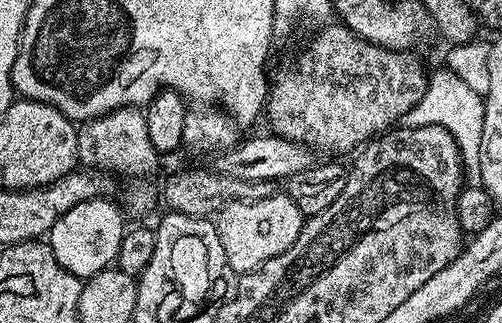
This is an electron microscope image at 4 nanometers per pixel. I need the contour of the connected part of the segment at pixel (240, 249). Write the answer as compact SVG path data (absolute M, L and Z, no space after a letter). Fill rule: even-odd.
M274 194L258 200L235 200L226 204L215 216L219 242L223 242L223 254L227 254L231 270L238 274L255 270L263 262L283 254L283 250L299 238L305 222L306 217L301 215L299 206L295 206L287 194Z

